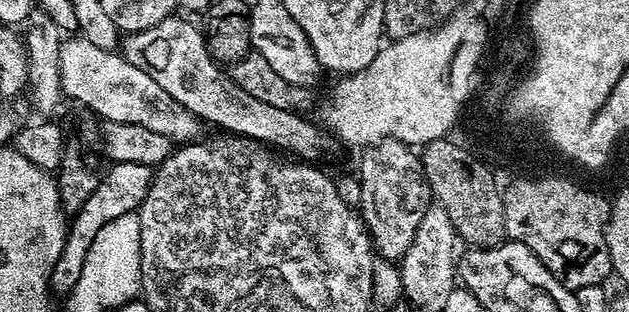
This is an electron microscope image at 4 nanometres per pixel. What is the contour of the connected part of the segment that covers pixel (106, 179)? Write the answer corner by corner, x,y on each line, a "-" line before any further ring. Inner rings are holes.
116,162
108,165
105,176
101,180
101,184
97,184
93,196
89,196
89,200
85,200
85,204
70,219
67,239
63,241
61,248
61,256
57,256
57,264
53,264
52,295
66,296
70,294
71,289
77,284
77,280
81,280
81,268
85,268
85,256
89,256
89,248
93,244
97,232
101,232
101,228
105,228
105,224
109,224
109,220
117,220
117,216
136,213
149,192
152,177
152,167
145,164

